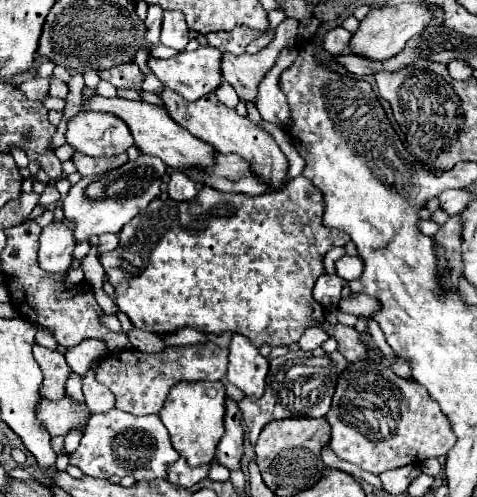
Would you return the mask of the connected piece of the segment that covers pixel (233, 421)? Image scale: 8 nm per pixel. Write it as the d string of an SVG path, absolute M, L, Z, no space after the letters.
M227 398L227 414L225 414L225 434L217 446L217 460L229 468L239 468L239 460L243 456L243 426L241 426L241 410L235 400Z

